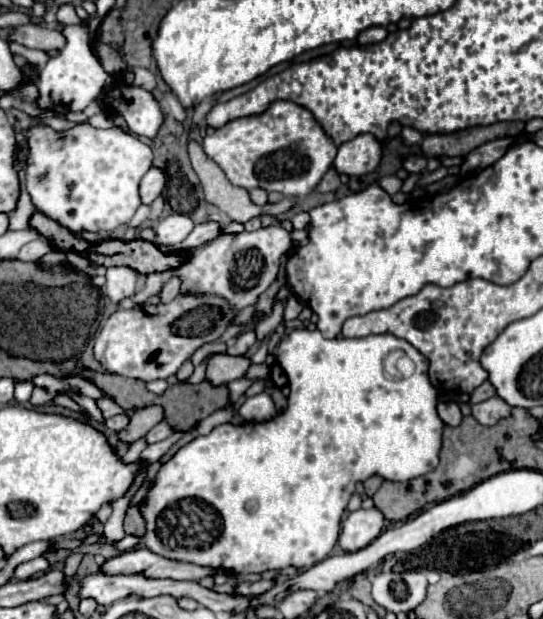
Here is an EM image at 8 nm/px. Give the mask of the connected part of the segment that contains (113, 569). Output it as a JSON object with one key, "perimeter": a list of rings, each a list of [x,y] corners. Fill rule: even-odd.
{"perimeter":[[[137,546],[133,550],[121,552],[101,564],[101,572],[107,576],[115,574],[141,574],[145,578],[171,578],[171,580],[195,580],[209,574],[217,574],[219,570],[199,568],[197,564],[183,564],[177,560],[163,560],[163,556],[155,556],[155,552]]]}

